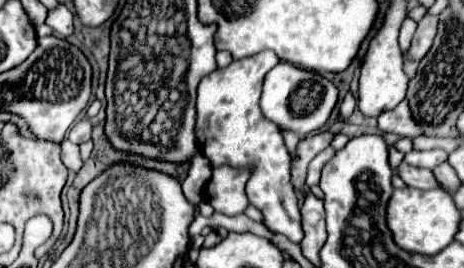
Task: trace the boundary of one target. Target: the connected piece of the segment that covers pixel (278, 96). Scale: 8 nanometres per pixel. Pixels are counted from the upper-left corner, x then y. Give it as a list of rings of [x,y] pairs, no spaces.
[[[279,62],[265,76],[261,110],[263,110],[263,116],[267,120],[271,120],[273,124],[277,124],[279,130],[289,130],[289,132],[297,134],[299,138],[303,138],[303,136],[311,136],[311,134],[319,132],[327,124],[327,120],[337,104],[337,98],[339,98],[339,90],[331,80],[327,80],[315,72],[297,68],[293,64]]]

